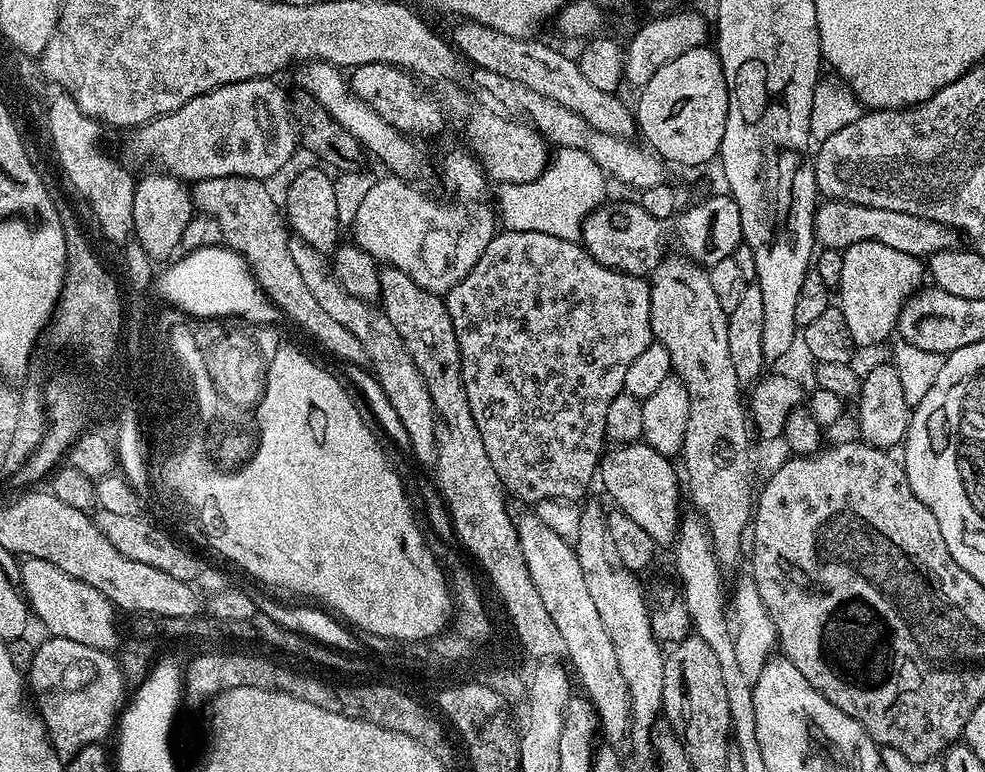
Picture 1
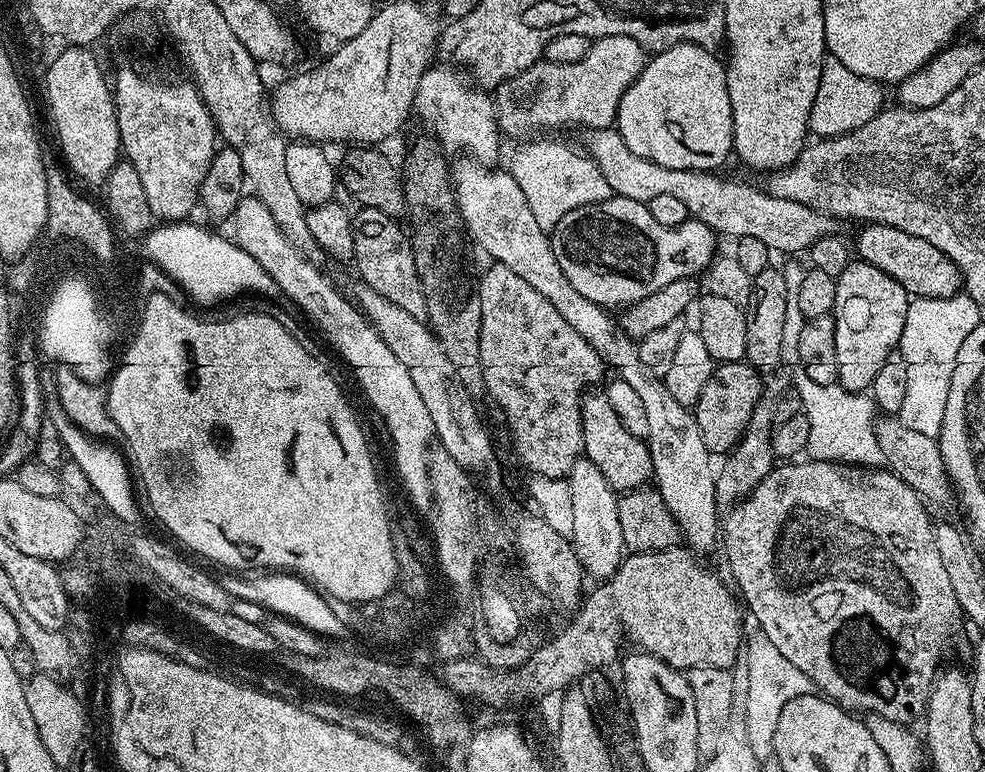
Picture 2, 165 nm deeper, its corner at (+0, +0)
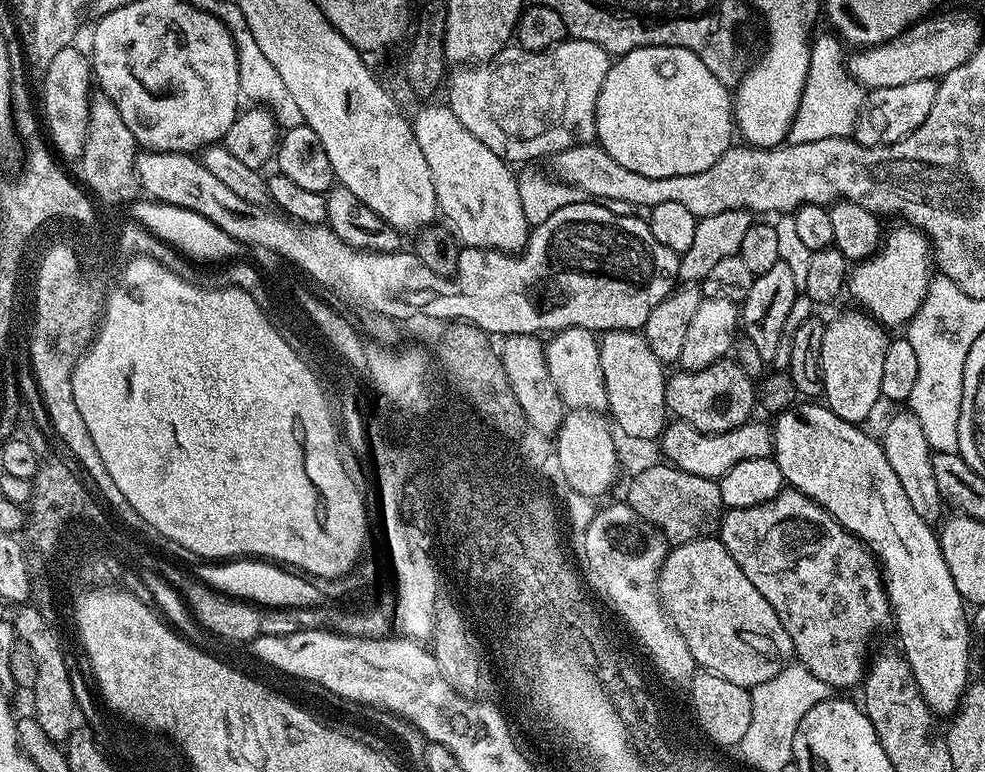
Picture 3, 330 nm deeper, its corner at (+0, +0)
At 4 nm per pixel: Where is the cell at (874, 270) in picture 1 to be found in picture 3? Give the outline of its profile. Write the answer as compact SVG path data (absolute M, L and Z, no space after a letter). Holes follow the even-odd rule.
M844 312L837 320L828 320L824 337L822 338L822 358L820 359L820 373L824 390L822 393L823 403L838 418L857 426L863 425L864 419L876 408L876 403L881 403L882 397L882 361L886 358L886 346L890 336L887 331L875 319L872 319L867 313Z

